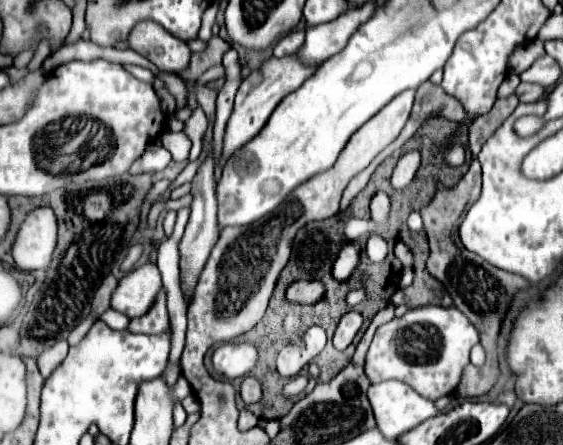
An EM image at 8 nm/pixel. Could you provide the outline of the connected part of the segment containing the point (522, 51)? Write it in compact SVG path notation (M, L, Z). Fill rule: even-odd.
M542 40L526 42L526 44L518 46L514 50L514 54L510 56L510 70L516 72L516 74L522 74L524 70L528 70L542 56L544 56L544 42Z

